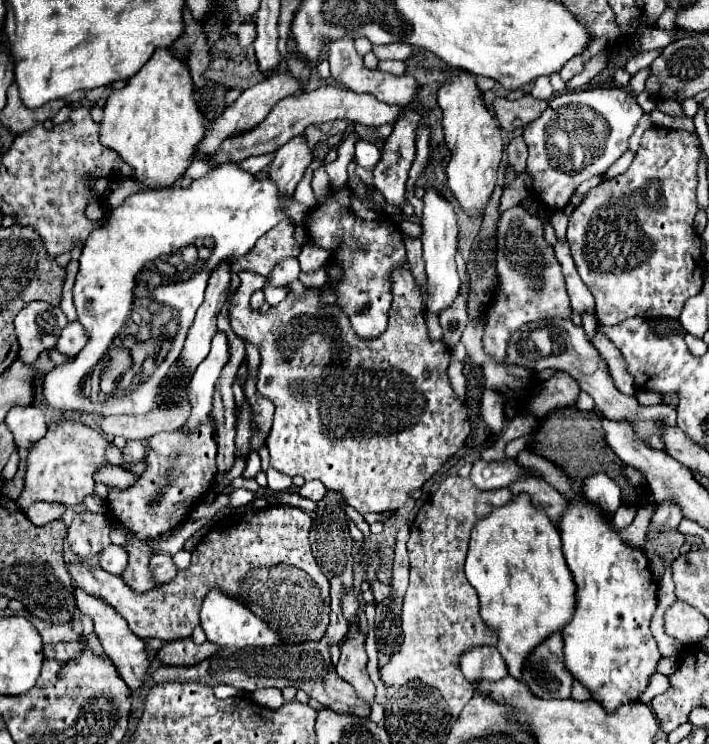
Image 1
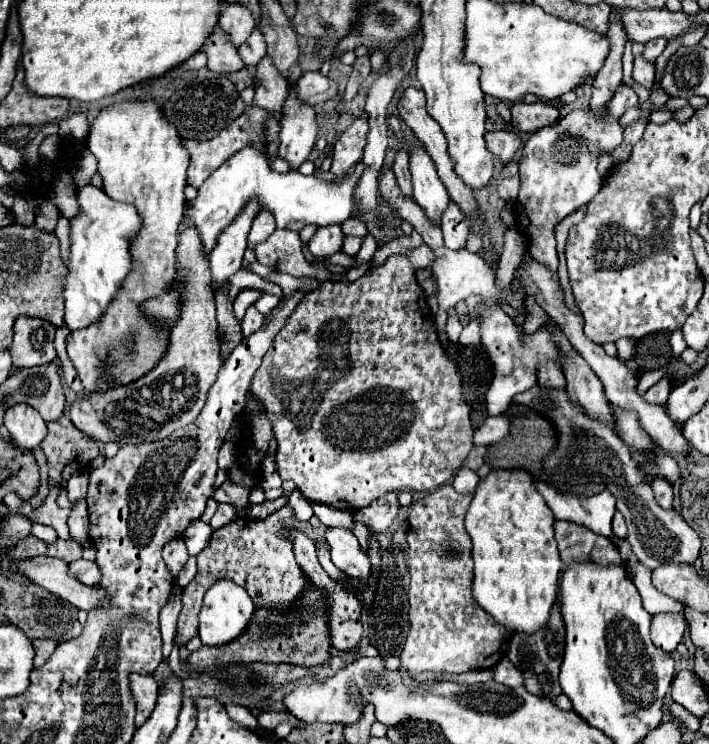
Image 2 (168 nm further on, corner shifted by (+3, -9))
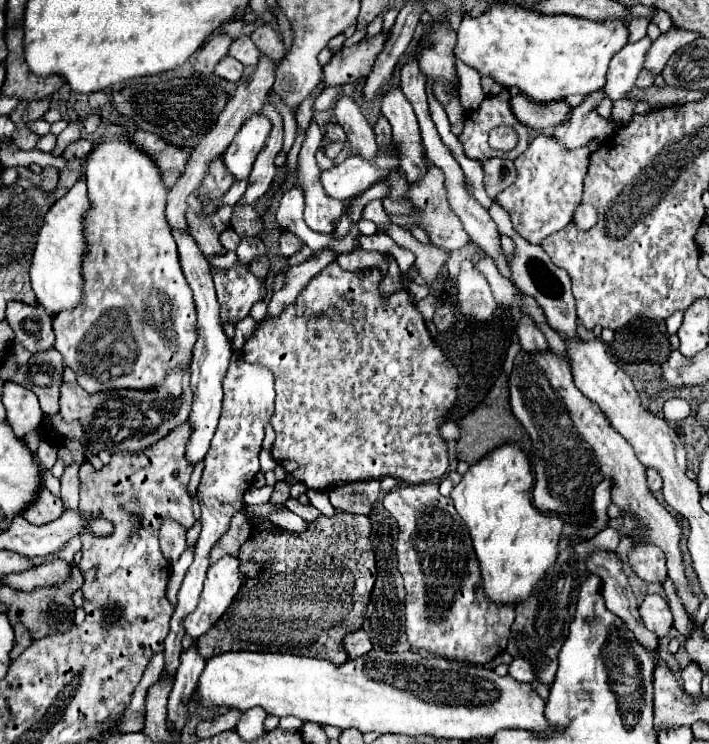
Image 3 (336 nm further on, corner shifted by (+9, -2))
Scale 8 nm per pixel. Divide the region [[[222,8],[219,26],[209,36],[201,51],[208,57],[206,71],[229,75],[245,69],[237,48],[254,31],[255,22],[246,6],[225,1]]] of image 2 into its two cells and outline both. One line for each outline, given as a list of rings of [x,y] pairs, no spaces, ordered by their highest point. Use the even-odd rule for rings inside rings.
[[[223,2],[219,26],[233,47],[239,48],[255,29],[253,15],[246,6]]]
[[[220,26],[215,28],[214,34],[209,36],[201,51],[208,57],[206,71],[213,74],[229,75],[245,69],[237,48],[229,42]]]

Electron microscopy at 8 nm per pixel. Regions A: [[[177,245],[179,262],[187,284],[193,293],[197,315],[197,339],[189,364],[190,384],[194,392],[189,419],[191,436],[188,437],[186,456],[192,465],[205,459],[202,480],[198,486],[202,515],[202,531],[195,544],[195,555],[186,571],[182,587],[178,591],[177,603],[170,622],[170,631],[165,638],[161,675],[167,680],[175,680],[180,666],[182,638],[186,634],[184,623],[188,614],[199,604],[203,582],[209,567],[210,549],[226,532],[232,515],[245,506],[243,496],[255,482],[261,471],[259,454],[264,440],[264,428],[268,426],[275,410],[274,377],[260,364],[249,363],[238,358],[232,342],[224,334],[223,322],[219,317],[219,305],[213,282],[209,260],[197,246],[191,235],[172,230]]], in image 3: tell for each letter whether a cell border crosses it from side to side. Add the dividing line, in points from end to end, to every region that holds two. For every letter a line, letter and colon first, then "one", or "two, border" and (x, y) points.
A: two, border (236, 356), (229, 362), (222, 380), (220, 415), (209, 448), (205, 453), (205, 458)

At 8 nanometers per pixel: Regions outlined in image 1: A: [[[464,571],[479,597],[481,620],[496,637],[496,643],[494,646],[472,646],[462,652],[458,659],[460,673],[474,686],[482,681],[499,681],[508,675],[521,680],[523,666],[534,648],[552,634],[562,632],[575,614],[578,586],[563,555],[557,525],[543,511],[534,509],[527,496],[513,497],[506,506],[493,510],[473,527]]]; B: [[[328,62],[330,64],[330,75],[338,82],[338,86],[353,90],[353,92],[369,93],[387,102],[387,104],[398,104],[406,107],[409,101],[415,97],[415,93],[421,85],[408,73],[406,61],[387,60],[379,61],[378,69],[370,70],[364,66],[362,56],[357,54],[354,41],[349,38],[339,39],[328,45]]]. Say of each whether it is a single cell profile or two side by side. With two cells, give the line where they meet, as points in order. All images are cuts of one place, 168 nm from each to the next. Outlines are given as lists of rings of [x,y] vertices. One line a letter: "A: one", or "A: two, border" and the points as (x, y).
A: two, border (494, 646), (502, 658), (508, 674)
B: two, border (377, 69), (391, 75), (407, 73)

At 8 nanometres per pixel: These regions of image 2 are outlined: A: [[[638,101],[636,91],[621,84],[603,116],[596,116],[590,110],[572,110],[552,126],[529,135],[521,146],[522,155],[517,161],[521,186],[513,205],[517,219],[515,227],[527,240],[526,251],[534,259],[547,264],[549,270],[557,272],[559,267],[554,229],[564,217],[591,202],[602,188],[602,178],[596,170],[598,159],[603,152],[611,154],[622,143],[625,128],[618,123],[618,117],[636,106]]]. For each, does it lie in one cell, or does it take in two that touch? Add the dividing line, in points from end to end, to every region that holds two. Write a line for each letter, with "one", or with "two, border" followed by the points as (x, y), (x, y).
A: one

